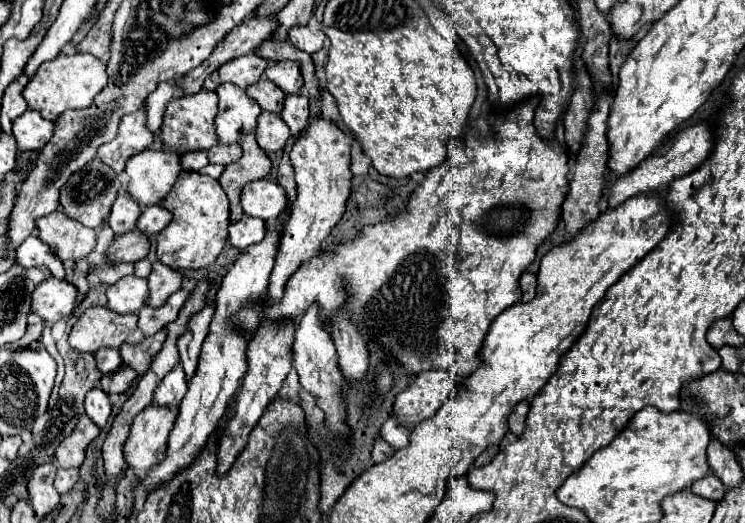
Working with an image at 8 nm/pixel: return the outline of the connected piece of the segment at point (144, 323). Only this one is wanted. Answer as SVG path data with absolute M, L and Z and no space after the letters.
M179 289L175 295L167 299L165 305L161 307L143 307L139 311L139 329L143 331L145 337L155 335L159 329L169 325L171 321L177 319L179 309L183 307L183 301L189 297L189 291Z

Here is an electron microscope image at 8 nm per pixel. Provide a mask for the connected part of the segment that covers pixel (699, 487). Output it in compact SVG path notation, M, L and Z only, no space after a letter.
M709 473L707 477L703 477L703 481L697 481L695 485L691 485L691 491L697 493L697 495L701 495L701 497L705 497L705 499L719 501L725 495L727 489L723 487L723 483L715 475Z

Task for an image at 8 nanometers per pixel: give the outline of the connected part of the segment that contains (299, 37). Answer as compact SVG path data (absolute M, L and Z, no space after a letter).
M307 25L305 27L291 27L289 29L289 41L305 53L315 53L323 47L325 35L321 31L313 33Z

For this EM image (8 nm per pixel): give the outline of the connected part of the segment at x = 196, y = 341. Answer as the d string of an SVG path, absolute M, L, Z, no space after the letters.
M205 305L199 313L191 315L185 333L177 339L177 351L181 355L181 365L183 365L183 371L185 371L187 379L197 369L201 345L203 345L207 333L209 333L209 323L211 323L213 313L215 313L213 305Z

